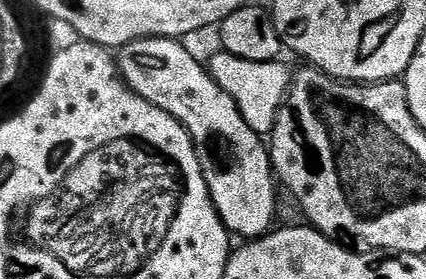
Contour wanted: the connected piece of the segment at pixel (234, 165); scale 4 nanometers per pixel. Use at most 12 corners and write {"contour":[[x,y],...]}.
{"contour":[[174,38],[115,59],[134,96],[190,134],[215,210],[271,231],[270,150]]}

